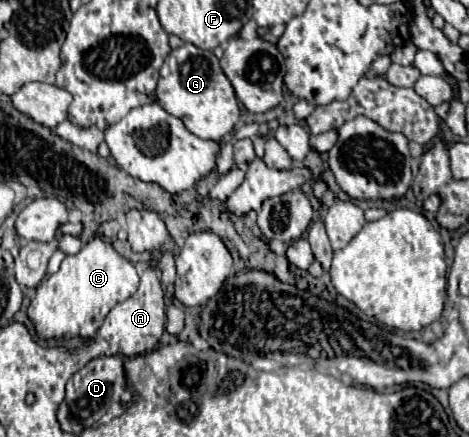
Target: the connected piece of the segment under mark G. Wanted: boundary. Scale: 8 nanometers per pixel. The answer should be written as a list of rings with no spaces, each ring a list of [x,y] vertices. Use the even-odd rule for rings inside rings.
[[[182,44],[164,60],[156,86],[156,102],[168,114],[180,118],[192,134],[204,140],[222,140],[234,130],[240,118],[234,88],[222,72],[218,58],[208,50],[196,48],[194,44]]]

